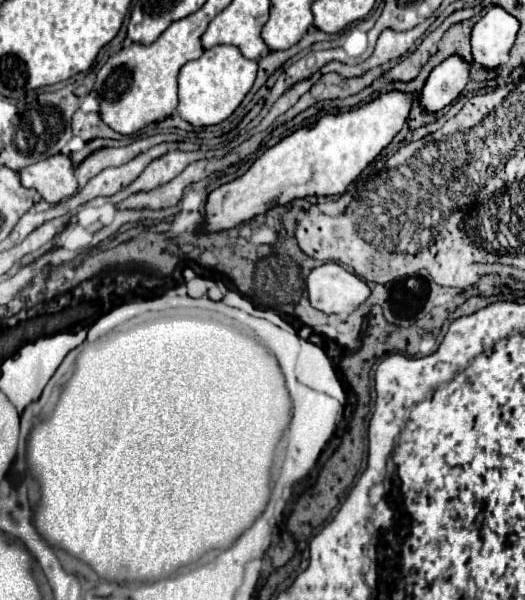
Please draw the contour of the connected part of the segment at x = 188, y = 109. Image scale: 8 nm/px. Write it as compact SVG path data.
M214 46L198 60L186 62L178 74L178 114L192 126L212 126L226 120L250 92L258 64L240 54L236 46Z

